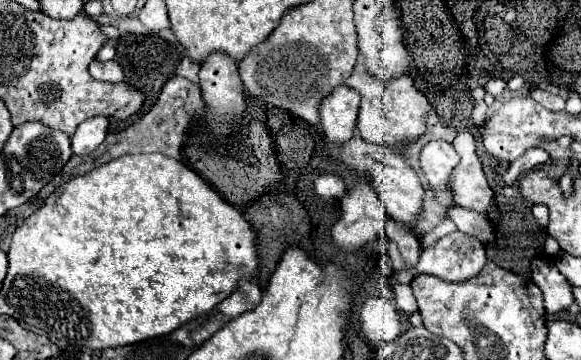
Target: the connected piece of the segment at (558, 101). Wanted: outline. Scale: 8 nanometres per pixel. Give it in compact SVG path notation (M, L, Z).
M541 88L531 90L531 98L535 98L539 104L543 104L549 110L563 110L565 108L565 100L561 96L555 96L555 94L541 90Z

